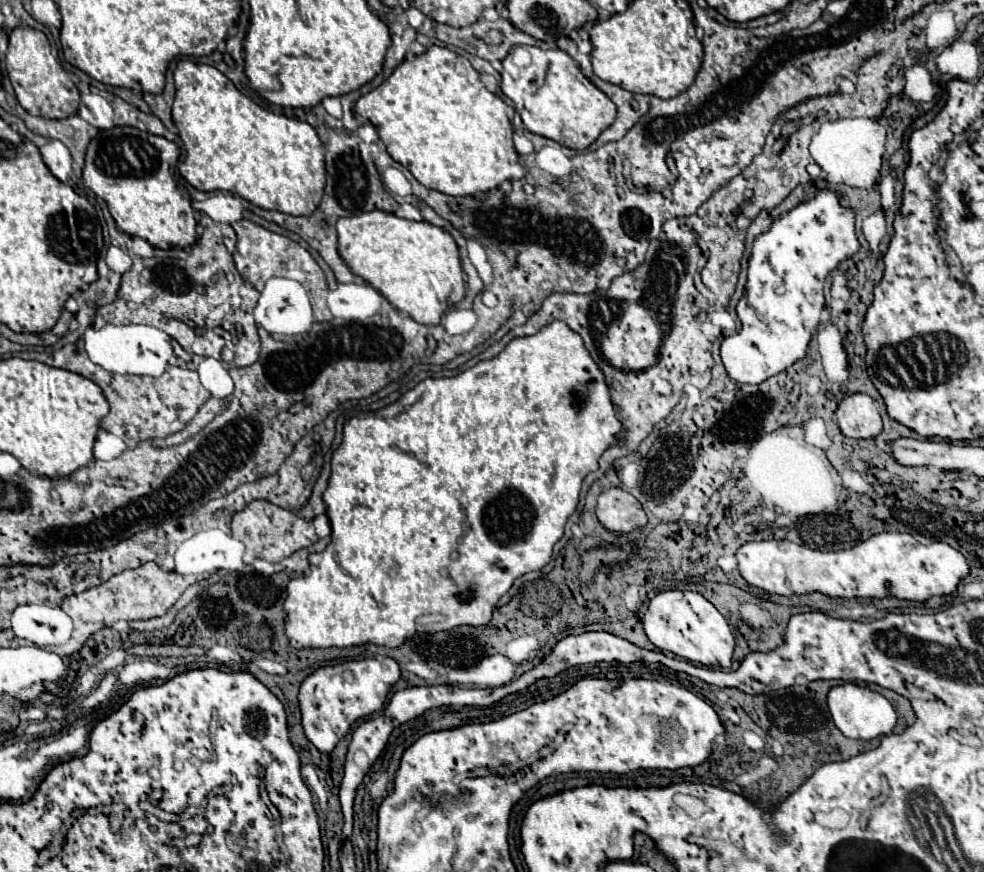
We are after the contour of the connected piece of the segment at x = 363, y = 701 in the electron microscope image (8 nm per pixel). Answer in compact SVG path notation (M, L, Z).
M366 658L366 660L348 660L336 666L322 666L310 676L304 678L298 704L302 712L302 726L306 738L320 750L332 752L340 738L350 730L350 726L372 712L384 708L390 688L398 682L400 668L392 658Z

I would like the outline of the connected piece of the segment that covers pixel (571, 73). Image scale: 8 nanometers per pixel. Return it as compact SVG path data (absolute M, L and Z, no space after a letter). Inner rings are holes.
M514 46L502 60L502 92L514 102L524 126L574 150L586 150L616 118L616 106L582 72L564 50Z

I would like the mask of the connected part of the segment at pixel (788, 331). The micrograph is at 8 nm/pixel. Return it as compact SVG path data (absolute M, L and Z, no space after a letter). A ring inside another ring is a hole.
M820 190L812 200L798 204L788 214L782 214L772 222L772 228L758 236L752 246L752 256L748 260L748 282L742 300L736 306L742 328L736 336L724 338L720 346L720 356L726 374L740 384L762 384L770 376L786 370L796 360L806 356L812 332L820 324L820 314L824 310L822 286L826 276L846 258L858 252L858 240L854 234L854 212L840 206L838 194L832 190Z

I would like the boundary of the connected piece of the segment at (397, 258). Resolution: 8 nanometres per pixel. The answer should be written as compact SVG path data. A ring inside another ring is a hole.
M372 210L358 216L340 218L338 252L344 262L388 298L392 306L410 314L420 324L440 324L442 314L464 298L466 282L460 252L444 228L426 220L412 222L396 214Z

